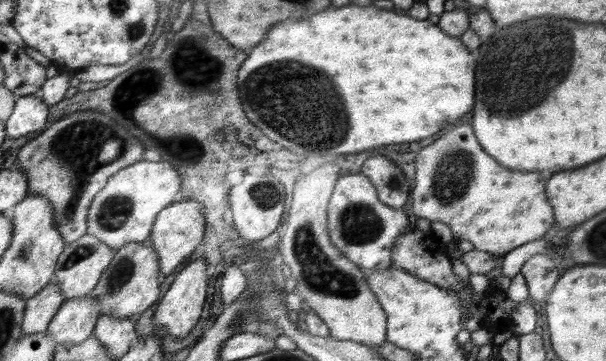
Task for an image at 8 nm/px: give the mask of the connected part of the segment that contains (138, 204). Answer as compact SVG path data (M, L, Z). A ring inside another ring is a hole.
M136 162L135 166L121 169L111 182L107 181L107 190L95 199L95 206L90 206L89 228L87 233L107 243L111 250L122 249L134 242L147 242L153 232L158 214L166 206L178 199L181 188L181 175L169 162Z

